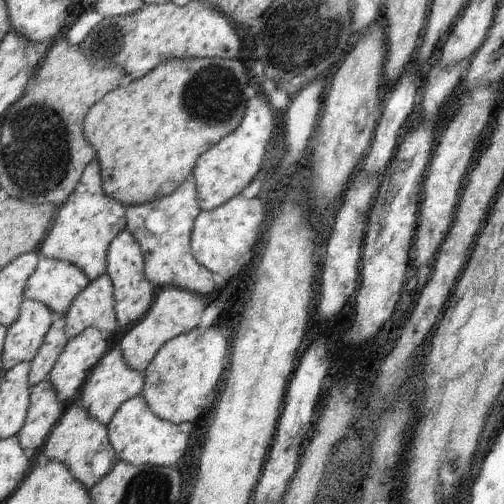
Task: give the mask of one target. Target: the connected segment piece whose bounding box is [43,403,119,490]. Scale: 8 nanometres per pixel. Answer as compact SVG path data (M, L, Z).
M80 403L67 408L67 412L47 438L43 459L59 460L62 464L67 464L67 468L73 470L75 478L81 480L89 490L110 474L119 462L118 453L110 442L108 426L91 416L91 412Z

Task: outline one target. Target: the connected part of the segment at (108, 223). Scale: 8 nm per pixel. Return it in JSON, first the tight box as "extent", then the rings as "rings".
{"extent":[39,156,127,280],"rings":[[[95,156],[93,162],[87,166],[78,188],[75,188],[74,195],[65,205],[60,206],[55,226],[51,228],[39,252],[55,260],[67,260],[79,266],[89,280],[97,280],[99,276],[108,274],[108,252],[111,244],[127,229],[126,208],[105,193],[101,164],[98,156]]]}

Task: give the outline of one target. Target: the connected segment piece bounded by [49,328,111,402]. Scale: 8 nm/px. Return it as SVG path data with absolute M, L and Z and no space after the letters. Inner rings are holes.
M87 328L76 338L70 339L49 377L62 402L75 398L75 394L86 384L90 371L110 350L110 337L97 328Z

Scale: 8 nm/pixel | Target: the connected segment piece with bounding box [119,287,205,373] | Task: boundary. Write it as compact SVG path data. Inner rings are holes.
M178 287L161 288L158 300L155 300L151 311L119 342L119 349L123 352L127 365L138 372L145 373L167 342L195 329L199 324L203 308L205 304L201 302L199 295L189 290Z

